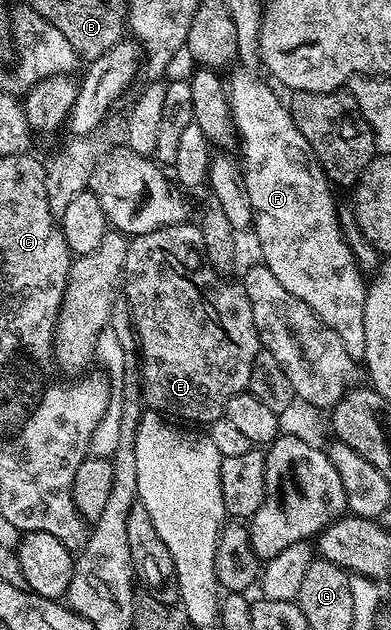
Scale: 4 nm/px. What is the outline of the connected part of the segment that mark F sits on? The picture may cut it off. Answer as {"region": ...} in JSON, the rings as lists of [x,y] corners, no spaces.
{"region":[[[239,71],[231,77],[230,83],[226,86],[226,99],[231,106],[231,119],[234,125],[234,136],[239,137],[239,153],[243,156],[243,167],[241,163],[241,184],[243,192],[247,194],[248,202],[251,204],[251,219],[253,222],[253,232],[255,237],[259,240],[259,249],[263,252],[261,258],[262,264],[266,266],[268,272],[275,277],[277,283],[285,289],[296,301],[302,301],[311,308],[312,314],[320,321],[325,323],[325,327],[334,331],[342,341],[345,350],[350,358],[354,361],[362,360],[364,355],[365,339],[364,339],[364,311],[365,299],[367,298],[367,285],[365,284],[365,277],[359,274],[359,269],[355,266],[355,257],[351,254],[351,249],[347,246],[347,241],[343,238],[343,233],[339,230],[339,217],[335,214],[335,197],[331,194],[332,186],[329,184],[327,175],[324,173],[319,162],[315,160],[314,156],[307,148],[307,140],[301,135],[301,131],[297,131],[297,127],[291,118],[291,110],[286,104],[279,102],[279,97],[270,89],[270,84],[262,85],[253,77],[249,77],[248,72]]]}

